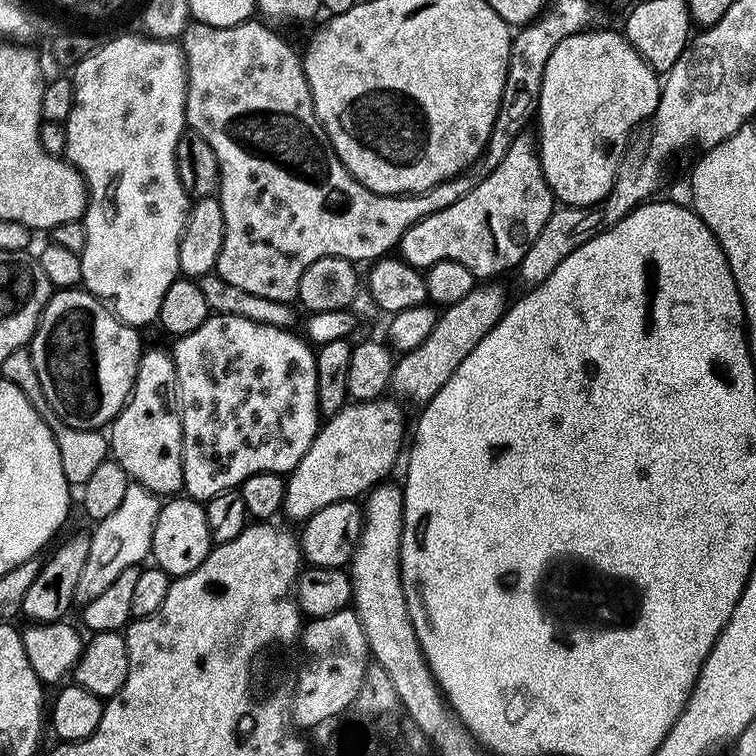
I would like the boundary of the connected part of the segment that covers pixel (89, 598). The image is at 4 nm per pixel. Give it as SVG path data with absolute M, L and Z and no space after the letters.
M129 483L118 510L110 518L102 518L91 529L90 554L86 554L86 566L78 578L75 603L83 606L94 602L122 574L122 570L143 565L149 559L154 538L154 522L160 513L162 500L156 493L138 483Z

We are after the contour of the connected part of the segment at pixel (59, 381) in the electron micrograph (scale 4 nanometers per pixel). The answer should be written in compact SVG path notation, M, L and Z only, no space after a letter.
M83 287L61 288L53 291L48 305L36 324L36 332L30 341L30 351L34 358L34 370L38 370L38 382L42 382L44 397L53 412L71 428L90 430L107 429L116 415L124 408L128 395L136 381L138 362L142 355L141 333L109 312L107 306L91 296Z

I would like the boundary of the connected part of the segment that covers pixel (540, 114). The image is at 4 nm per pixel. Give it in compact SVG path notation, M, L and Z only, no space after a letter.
M585 30L570 38L562 38L550 54L544 67L535 127L540 127L538 151L542 174L553 197L561 205L581 208L596 204L614 186L620 159L626 155L628 135L635 124L647 121L656 112L660 97L661 77L634 50L634 46L619 31Z

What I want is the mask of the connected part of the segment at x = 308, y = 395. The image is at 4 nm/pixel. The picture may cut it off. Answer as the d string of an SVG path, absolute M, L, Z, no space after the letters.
M224 312L221 316L210 314L198 330L190 330L190 334L177 336L171 341L170 351L176 367L176 396L180 399L180 421L182 422L182 442L184 443L184 486L183 491L191 499L206 502L220 492L239 489L241 482L259 472L288 474L298 466L302 454L310 450L316 437L316 429L322 423L318 406L318 378L316 377L316 354L313 345L303 335L295 336L276 324L263 324L260 320L251 320L248 316L235 316L232 312Z

